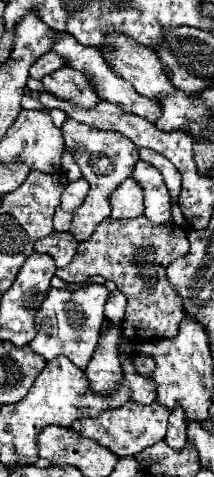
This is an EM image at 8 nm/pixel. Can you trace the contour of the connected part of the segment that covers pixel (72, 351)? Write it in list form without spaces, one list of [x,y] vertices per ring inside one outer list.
[[[94,284],[88,288],[80,288],[76,292],[66,292],[52,288],[48,296],[44,298],[44,304],[36,318],[38,334],[34,342],[30,342],[30,348],[36,350],[36,354],[44,356],[46,360],[52,360],[56,356],[66,356],[72,360],[80,370],[86,370],[92,352],[98,344],[100,328],[104,322],[104,304],[108,298],[108,290],[102,284]]]

